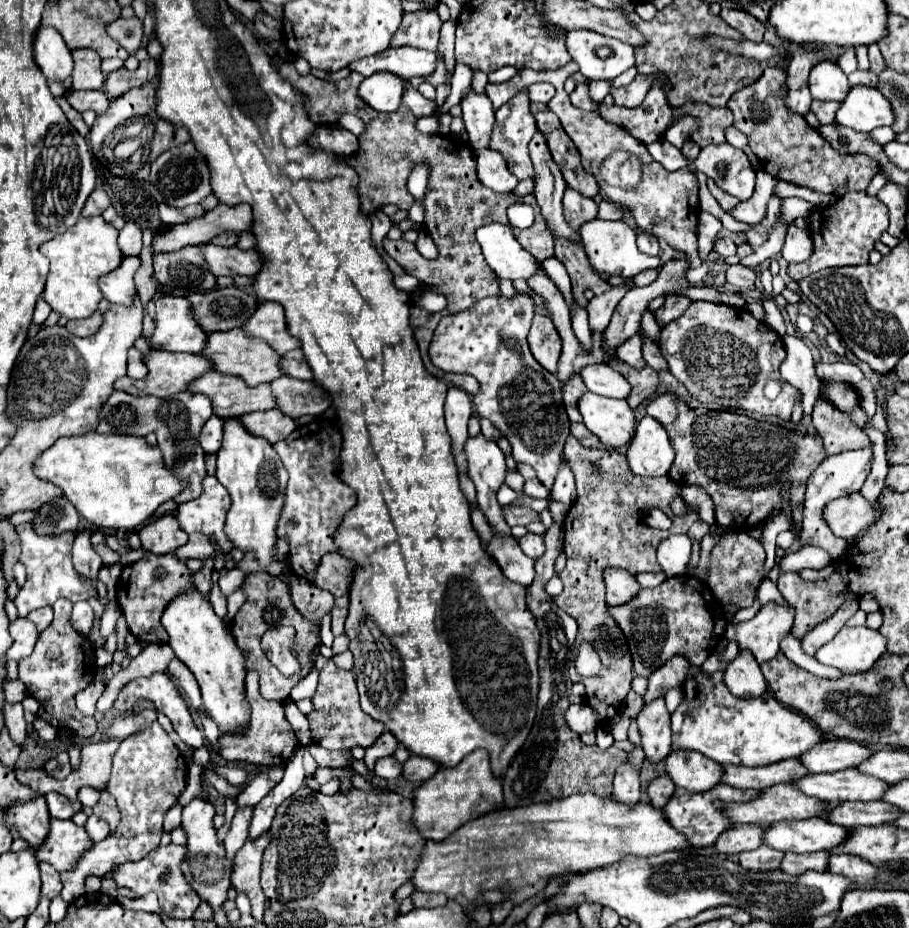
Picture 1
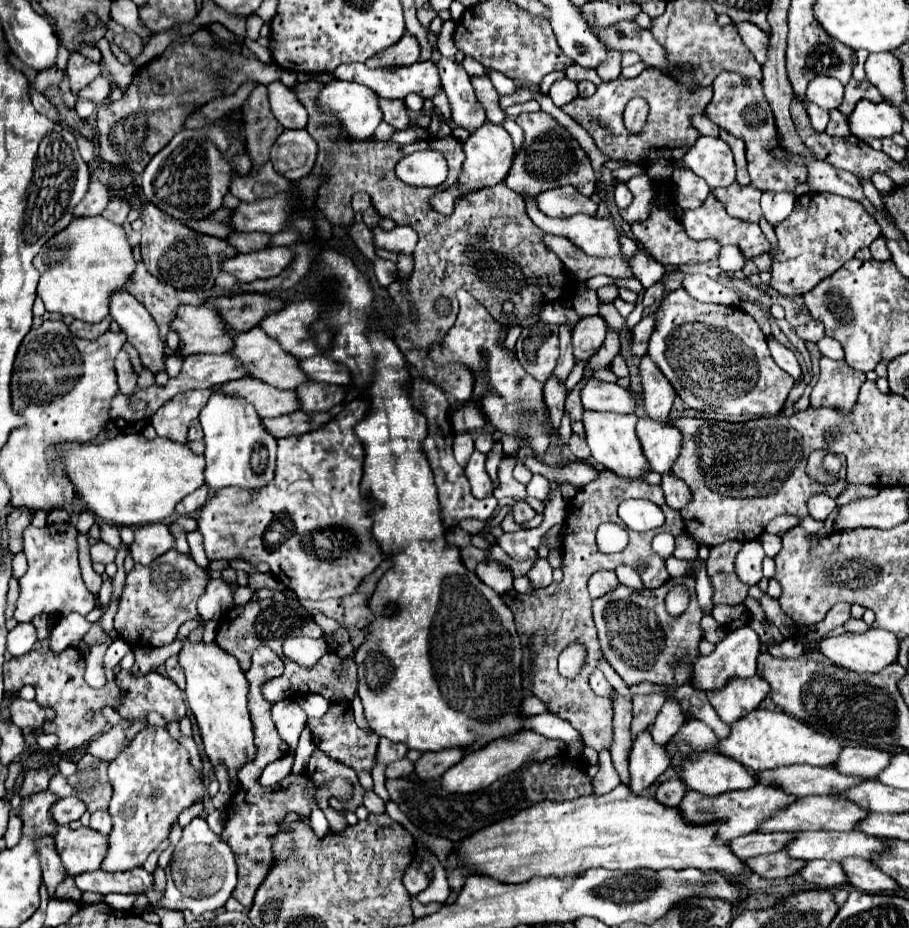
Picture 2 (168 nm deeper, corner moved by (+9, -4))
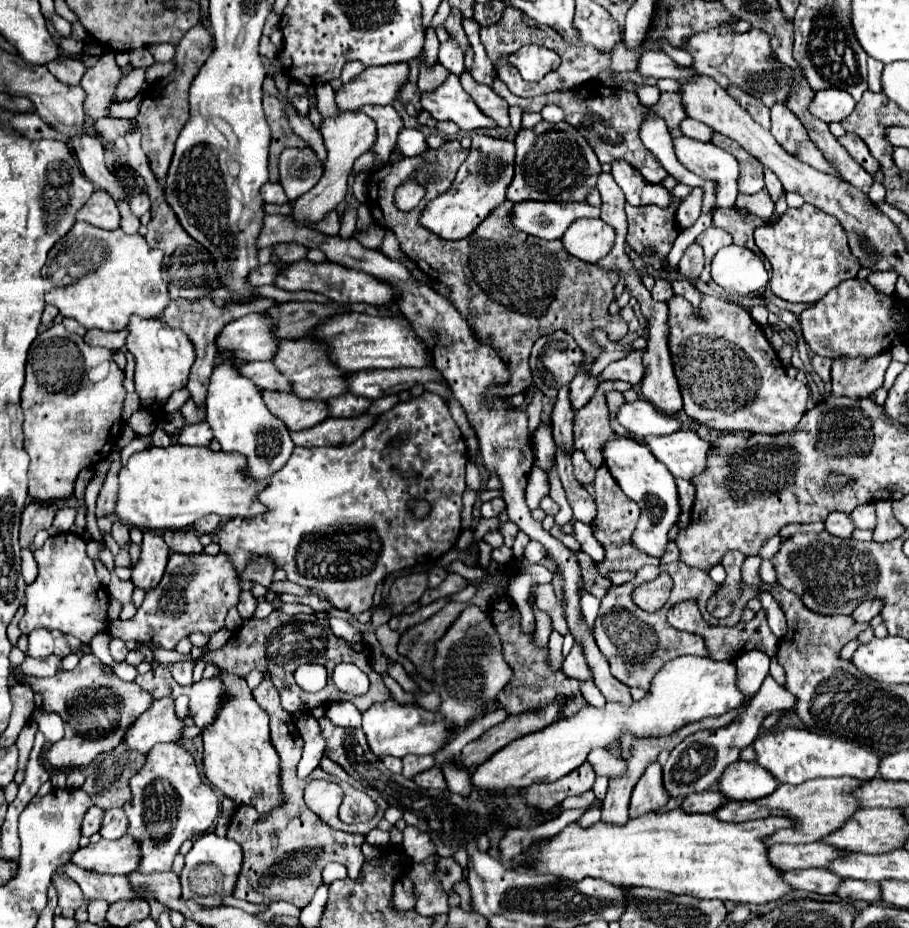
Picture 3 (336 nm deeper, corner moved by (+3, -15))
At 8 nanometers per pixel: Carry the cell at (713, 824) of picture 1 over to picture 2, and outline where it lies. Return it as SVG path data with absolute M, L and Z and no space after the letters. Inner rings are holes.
M754 785L752 789L744 789L744 791L728 791L716 797L708 797L702 795L698 791L688 791L684 801L680 803L680 811L684 813L684 819L690 823L712 823L712 821L722 821L720 823L720 833L718 837L722 841L730 841L734 837L740 835L748 835L748 833L756 833L760 829L760 823L770 819L774 813L786 809L790 803L794 803L798 797L786 793L784 789L776 787L776 785Z

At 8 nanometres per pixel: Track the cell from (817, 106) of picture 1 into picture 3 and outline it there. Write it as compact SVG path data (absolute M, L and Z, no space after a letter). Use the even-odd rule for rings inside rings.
M846 132L842 138L838 138L838 142L848 150L848 154L868 172L868 174L874 174L878 170L878 162L872 158L872 154L868 152L866 144L854 136L852 132Z

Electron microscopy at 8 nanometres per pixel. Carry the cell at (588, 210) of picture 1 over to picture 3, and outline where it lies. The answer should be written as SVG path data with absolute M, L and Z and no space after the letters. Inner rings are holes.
M526 200L514 206L514 224L518 230L544 238L560 238L578 218L600 218L600 208L588 202L534 202Z

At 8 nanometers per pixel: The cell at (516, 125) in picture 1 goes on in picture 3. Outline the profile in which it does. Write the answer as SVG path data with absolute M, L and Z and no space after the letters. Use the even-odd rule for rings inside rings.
M476 134L466 160L468 162L460 166L452 188L428 202L420 216L420 224L444 240L460 240L468 236L498 204L506 200L506 188L514 176L514 142Z

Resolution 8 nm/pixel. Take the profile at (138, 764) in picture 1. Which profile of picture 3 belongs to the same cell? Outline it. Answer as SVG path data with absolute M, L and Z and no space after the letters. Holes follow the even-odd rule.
M166 742L166 744L156 744L146 758L146 764L130 778L130 790L132 790L132 800L124 806L124 812L128 816L128 836L132 836L138 846L140 846L140 864L138 864L138 874L154 874L154 872L168 872L172 866L172 860L184 840L196 838L204 834L214 818L218 816L218 798L214 790L204 784L200 778L200 772L196 768L196 762L192 754L186 750L186 746L178 742Z

